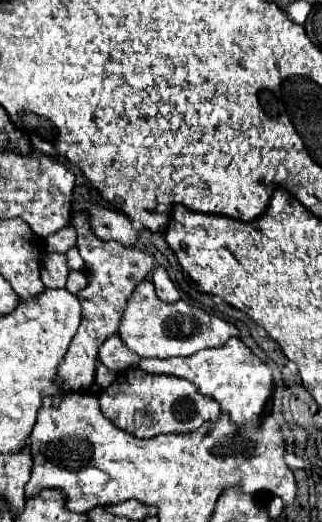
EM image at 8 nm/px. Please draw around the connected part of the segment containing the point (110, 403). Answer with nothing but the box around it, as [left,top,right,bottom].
[98,366,220,438]

